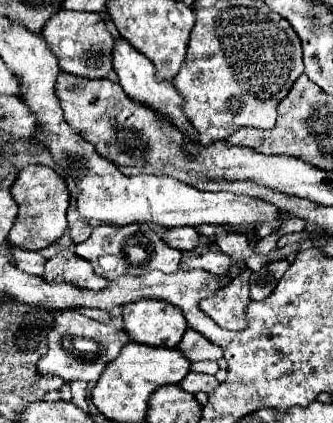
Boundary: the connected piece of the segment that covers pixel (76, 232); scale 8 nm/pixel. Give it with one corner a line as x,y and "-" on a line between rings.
75,221
71,227
69,227
69,235
71,235
71,239
75,241
75,243
79,243
79,241
85,241
89,235
91,235
91,225
87,223
87,221

